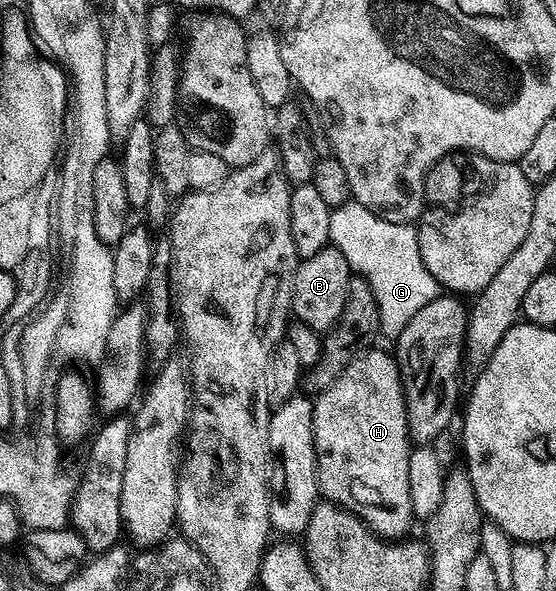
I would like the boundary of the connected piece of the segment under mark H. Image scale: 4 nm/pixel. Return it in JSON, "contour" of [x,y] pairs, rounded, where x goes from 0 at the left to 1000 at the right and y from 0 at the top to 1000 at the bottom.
{"contour":[[[655,592],[621,618],[615,631],[603,640],[583,662],[572,663],[565,670],[563,680],[563,753],[570,766],[570,807],[574,809],[574,836],[590,851],[608,851],[622,865],[631,865],[642,876],[653,880],[662,892],[678,905],[687,905],[692,912],[705,915],[734,904],[732,890],[743,885],[739,868],[739,849],[736,848],[736,766],[743,755],[743,745],[736,733],[736,712],[732,711],[732,687],[728,685],[728,665],[725,663],[725,646],[718,619],[710,616],[709,599],[696,594]]]}

